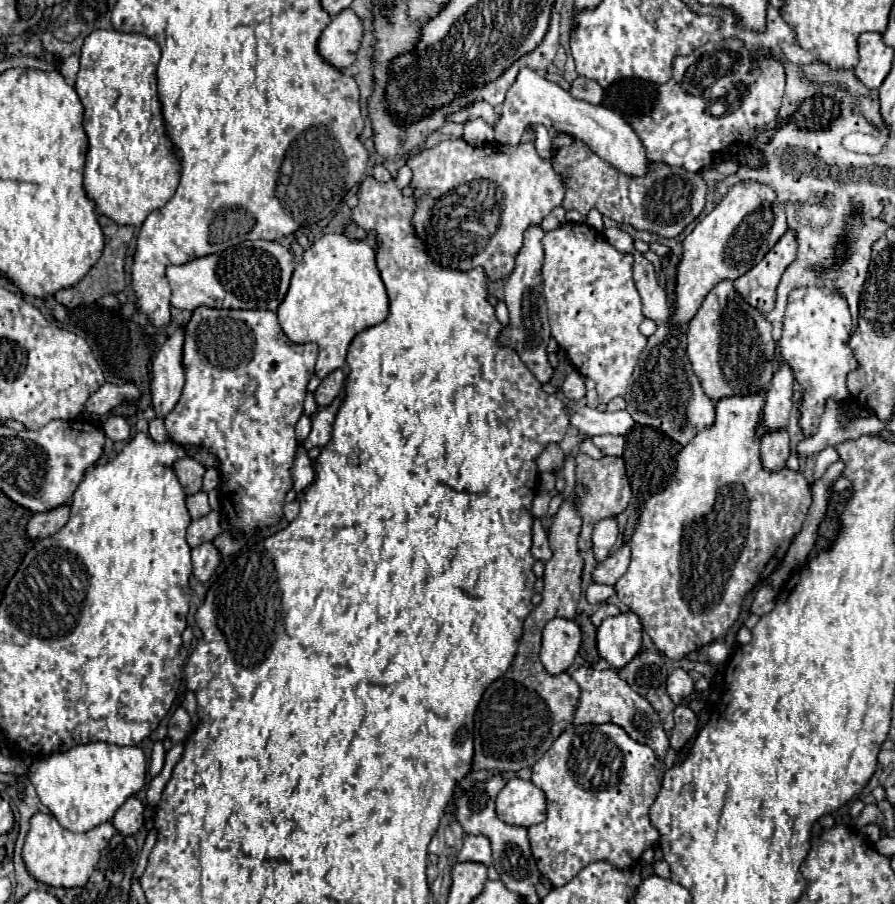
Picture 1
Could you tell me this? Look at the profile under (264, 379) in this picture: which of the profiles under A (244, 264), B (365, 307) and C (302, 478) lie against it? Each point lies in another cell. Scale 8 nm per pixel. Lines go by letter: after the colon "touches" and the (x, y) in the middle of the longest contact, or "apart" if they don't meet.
A: touches (233, 309)
B: touches (298, 342)
C: touches (292, 466)

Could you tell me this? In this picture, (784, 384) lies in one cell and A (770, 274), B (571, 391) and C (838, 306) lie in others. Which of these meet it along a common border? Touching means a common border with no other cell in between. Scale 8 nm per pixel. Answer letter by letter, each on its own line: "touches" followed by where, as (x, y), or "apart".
A: apart
B: apart
C: touches (789, 368)

